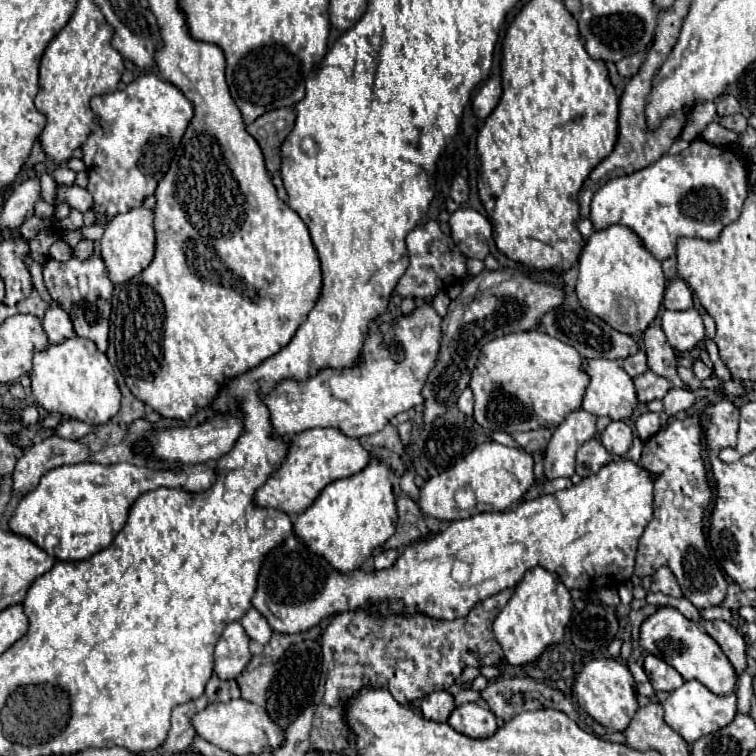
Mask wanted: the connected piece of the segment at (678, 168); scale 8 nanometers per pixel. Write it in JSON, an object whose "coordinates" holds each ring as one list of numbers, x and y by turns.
{"coordinates":[[694,140,686,150,682,150,676,156,664,154,658,162,654,162,648,168,606,182,606,186,602,186,592,198,588,218,594,230,604,230,612,224,630,228,642,240,644,248,656,260,662,262,676,254,676,240,680,236,704,238,704,240,718,238,722,228,734,222,734,218,738,218,742,204,746,200,746,192,748,192,748,170,744,160,728,148,712,146,704,140]]}

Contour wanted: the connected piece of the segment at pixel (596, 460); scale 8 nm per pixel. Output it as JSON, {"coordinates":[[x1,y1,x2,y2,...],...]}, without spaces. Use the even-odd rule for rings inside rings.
{"coordinates":[[592,438,588,440,580,450,578,450,578,456,576,456,576,474,586,478,590,474,596,474,602,466,606,466,606,462,610,462,612,456,610,452,602,446,600,440]]}

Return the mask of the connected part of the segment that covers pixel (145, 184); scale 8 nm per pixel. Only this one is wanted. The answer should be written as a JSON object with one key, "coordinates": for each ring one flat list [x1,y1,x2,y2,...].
{"coordinates":[[148,72,138,78,134,78,126,90,118,90,104,96,92,98,92,110,100,116,100,122,108,122,108,132,100,138,100,148,94,148,94,140,90,136,90,142,82,146,84,150,84,164,88,168,90,184,88,192,94,196,94,210,104,214,106,218,114,218,120,212,128,212,132,208,142,206,144,198,154,194,158,182,168,170,168,164,174,154,174,144,178,144,194,116,192,102,170,82,162,80,158,74]]}

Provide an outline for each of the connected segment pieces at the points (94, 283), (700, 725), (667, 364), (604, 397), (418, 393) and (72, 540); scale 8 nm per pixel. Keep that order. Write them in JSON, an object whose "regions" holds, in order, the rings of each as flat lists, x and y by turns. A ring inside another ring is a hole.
{"regions":[[[72,252,68,262,58,262,54,258,48,258,42,266,42,272,44,272,44,286,48,294,52,296,52,300,58,302,60,308,64,308,70,314,74,332,82,338,90,338,98,346,98,350,106,352,108,324,110,324,110,298,114,286,106,274,106,266,100,254,92,254,90,258,80,260]],[[690,680,690,682,684,682,678,690,670,692,668,700,662,706,664,706,666,724,672,730,676,730,688,744,692,744,698,738,702,738,710,732,716,732,734,720,734,716,736,716,736,694,718,696,718,694,710,692,698,680]],[[650,324,644,332,642,342,644,342,644,348,646,348,650,370,654,370,656,374,666,374,666,378,670,378,674,388,690,390,676,374,676,356,674,356,672,346,666,340,666,334,664,334,662,326]],[[606,358,586,360,584,368,586,368,588,376,590,376,590,384,586,388,582,408,586,412,594,414,594,416,608,416,610,420,628,420,638,408,638,396,636,396,634,382,626,374,626,370,618,362,606,360]],[[424,304,422,308,416,308,410,316,398,318,392,324,390,334,370,332,364,342,364,358,360,366,350,370,328,368,304,382,294,382,294,380,280,382,268,396,264,396,276,434,294,436,298,432,324,426,324,428,340,428,346,436,352,436,352,438,362,438,362,436,380,432,396,414,422,406,424,402,422,386,426,384,426,378,432,372,438,350,440,350,440,322,442,318,436,314,436,310,430,304]],[[96,462,66,464,48,470,40,484,24,494,8,520,8,530,32,540,40,548,48,550,56,560,86,560,98,550,104,550,114,540,114,534,122,530,128,518,128,510,134,500,160,486,184,488,202,492,214,482,214,468,206,464,180,466,178,470,164,468,162,464,112,464,102,466],[46,538,56,538,54,546,46,546]]]}

